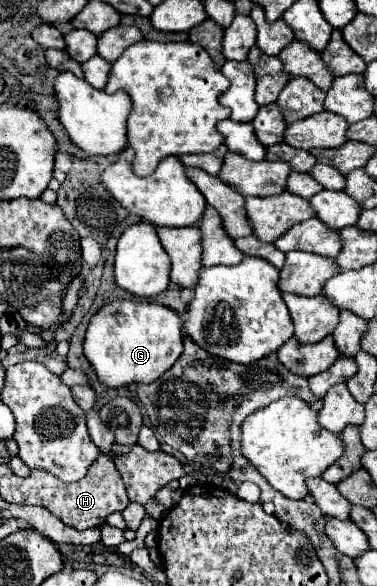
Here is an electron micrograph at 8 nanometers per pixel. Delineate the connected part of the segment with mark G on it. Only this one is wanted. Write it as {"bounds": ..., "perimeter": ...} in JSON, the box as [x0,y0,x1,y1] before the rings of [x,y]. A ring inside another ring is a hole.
{"bounds":[84,299,182,387],"perimeter":[[[114,299],[92,319],[84,339],[84,355],[108,387],[152,383],[168,371],[182,353],[182,321],[176,311],[148,301]]]}

